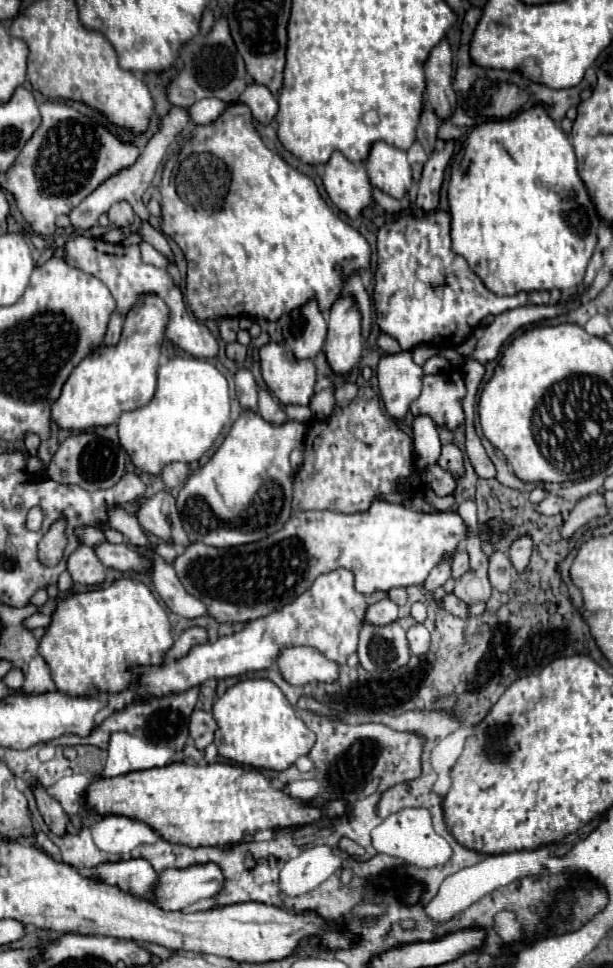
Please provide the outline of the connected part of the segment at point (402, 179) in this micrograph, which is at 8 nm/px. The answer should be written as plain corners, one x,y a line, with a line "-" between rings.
385,142
373,144
367,158
367,172
371,184
393,198
403,198
413,184
407,154

